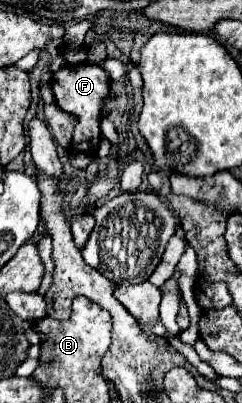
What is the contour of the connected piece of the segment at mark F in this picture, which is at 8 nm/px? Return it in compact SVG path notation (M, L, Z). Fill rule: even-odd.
M70 64L64 70L56 72L52 78L52 90L56 104L76 116L74 136L72 136L72 150L74 152L88 152L94 154L100 142L100 118L106 98L110 96L110 76L98 64Z

